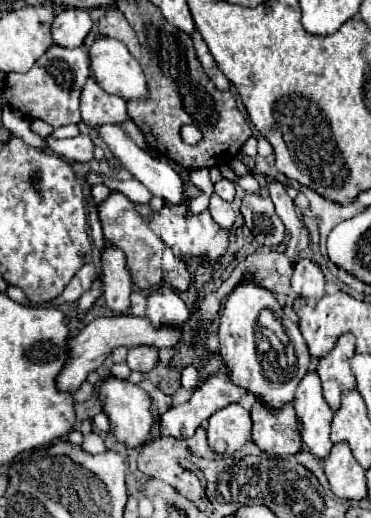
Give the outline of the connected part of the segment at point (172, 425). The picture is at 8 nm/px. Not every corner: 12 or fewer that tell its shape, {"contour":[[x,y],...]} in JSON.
{"contour":[[227,370],[209,376],[187,404],[169,408],[149,440],[189,438],[219,408],[237,402]]}

